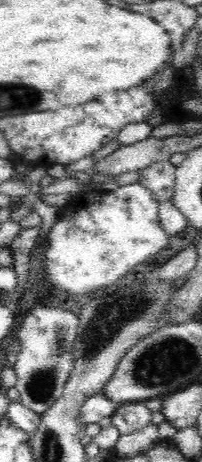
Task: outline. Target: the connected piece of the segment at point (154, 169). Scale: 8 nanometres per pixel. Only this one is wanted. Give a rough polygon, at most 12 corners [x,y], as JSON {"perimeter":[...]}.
{"perimeter":[[152,163],[137,182],[161,203],[172,199],[176,167]]}

